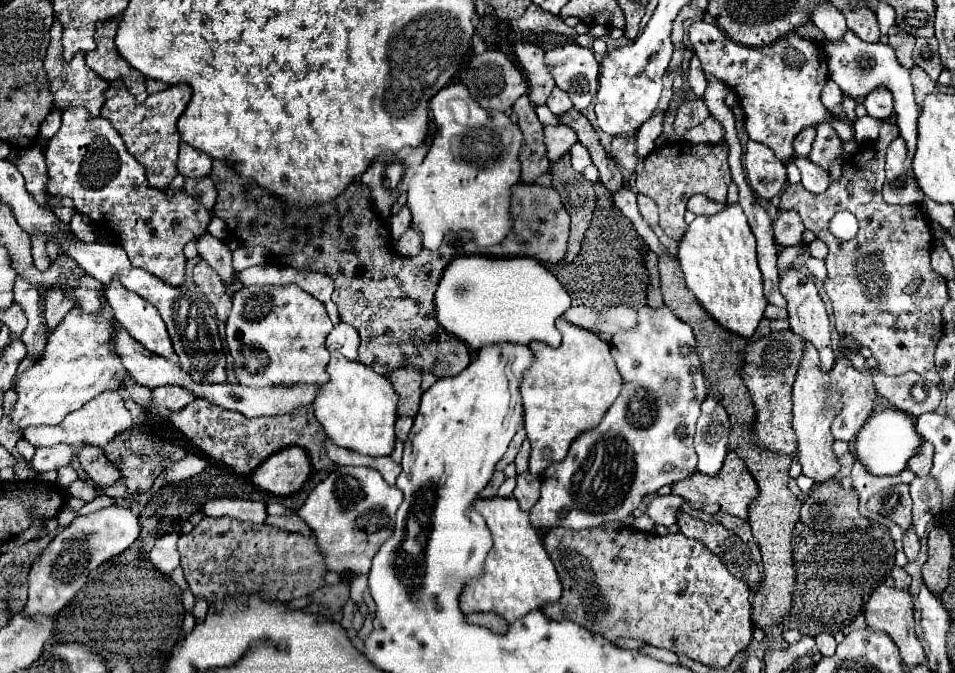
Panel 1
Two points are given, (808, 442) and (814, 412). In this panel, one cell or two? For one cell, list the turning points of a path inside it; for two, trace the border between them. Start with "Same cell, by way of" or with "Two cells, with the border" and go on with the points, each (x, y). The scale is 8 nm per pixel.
Same cell, by way of (806, 427)

